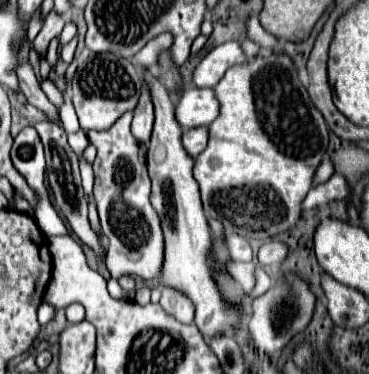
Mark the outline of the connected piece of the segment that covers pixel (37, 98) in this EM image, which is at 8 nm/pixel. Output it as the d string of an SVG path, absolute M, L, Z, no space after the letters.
M20 61L20 65L16 65L16 75L18 75L20 91L26 95L26 99L28 99L34 107L42 109L48 117L52 117L56 125L62 127L62 123L60 123L58 115L56 115L56 105L52 105L52 103L46 99L46 95L42 93L40 81L36 79L36 75L34 75L34 71L32 71L32 65L30 65L28 61L24 61L24 63Z

